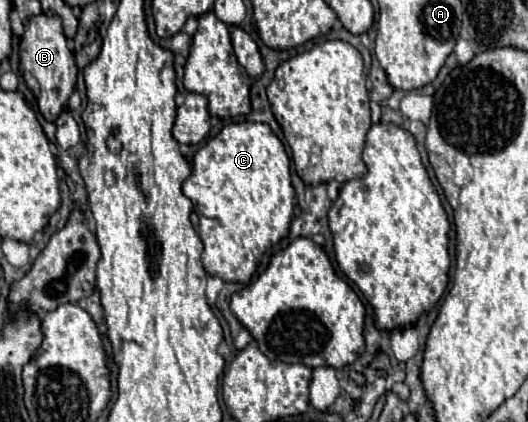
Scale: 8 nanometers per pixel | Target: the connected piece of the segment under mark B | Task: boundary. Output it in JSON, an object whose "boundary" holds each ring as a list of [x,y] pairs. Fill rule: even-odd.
{"boundary":[[[33,16],[25,24],[25,34],[21,38],[21,70],[29,72],[33,78],[39,82],[39,96],[37,96],[37,106],[39,112],[47,122],[55,122],[57,116],[67,108],[69,96],[75,90],[75,80],[77,80],[77,66],[75,58],[67,46],[67,38],[61,28],[59,16]]]}

